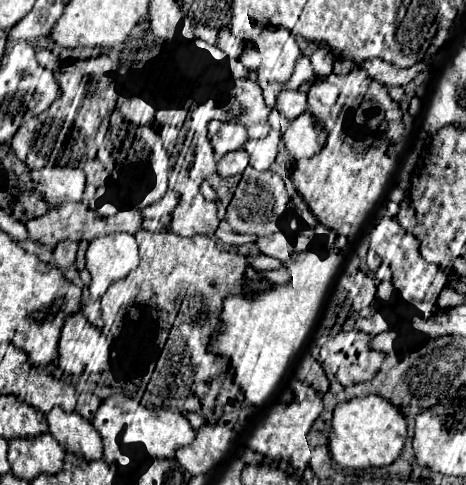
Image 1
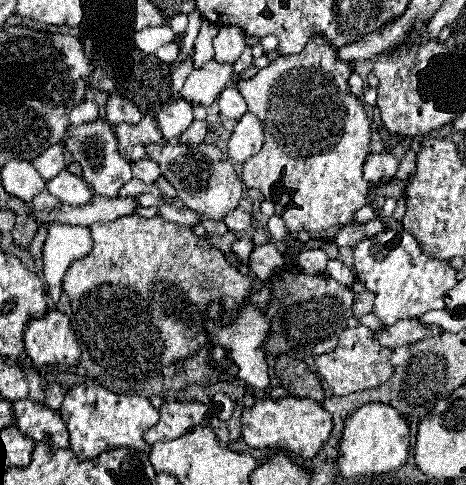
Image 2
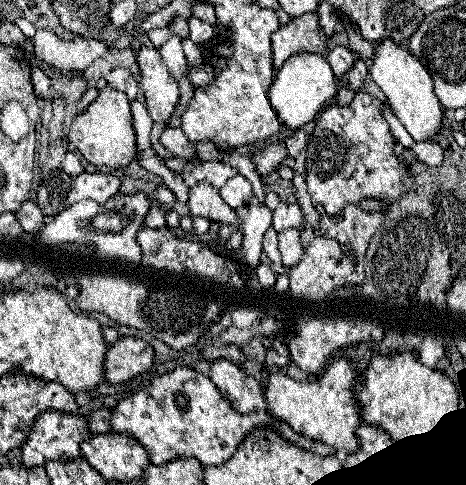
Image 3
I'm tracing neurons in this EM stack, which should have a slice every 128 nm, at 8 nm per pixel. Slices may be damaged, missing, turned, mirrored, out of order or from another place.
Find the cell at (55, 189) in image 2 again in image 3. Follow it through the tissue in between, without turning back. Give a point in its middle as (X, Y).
(93, 246)

